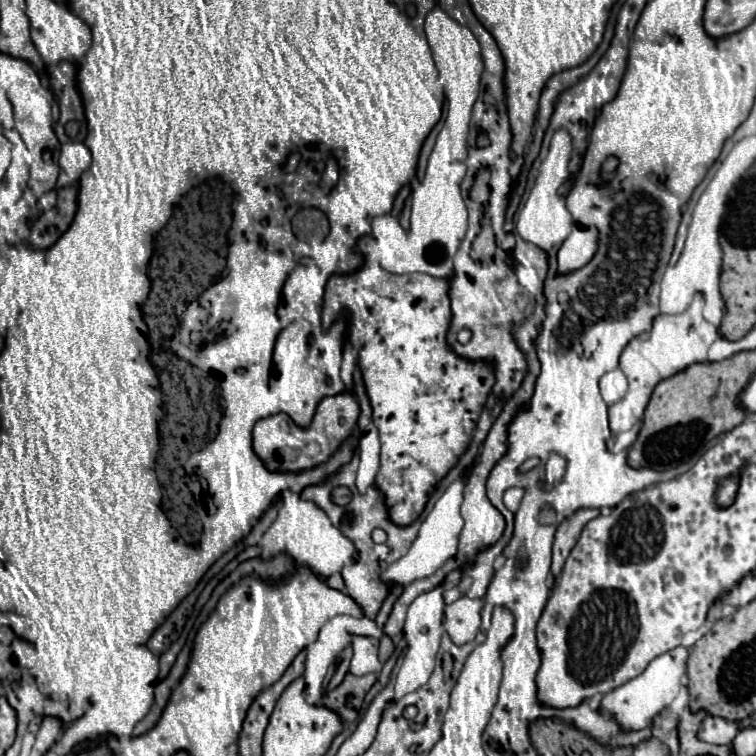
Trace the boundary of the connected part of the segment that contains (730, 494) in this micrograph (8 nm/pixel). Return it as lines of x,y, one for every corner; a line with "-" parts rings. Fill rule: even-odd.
729,475
729,477
725,477
725,479
719,483
717,493
715,493
715,503
717,503
717,507
727,509
729,505
733,505
735,495
737,495
737,489
739,489
739,475

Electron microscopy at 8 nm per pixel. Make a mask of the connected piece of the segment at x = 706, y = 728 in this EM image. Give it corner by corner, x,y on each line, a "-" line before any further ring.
705,717
703,729
699,731
699,739
707,743
731,743
737,735
739,725
729,725
729,721
721,721
721,717

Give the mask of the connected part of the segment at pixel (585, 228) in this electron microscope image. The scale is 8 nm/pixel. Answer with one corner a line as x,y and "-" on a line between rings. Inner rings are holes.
579,223
577,231
571,233
559,249
559,273
581,269
589,257
597,251
597,227
591,223

